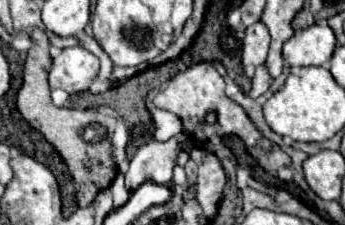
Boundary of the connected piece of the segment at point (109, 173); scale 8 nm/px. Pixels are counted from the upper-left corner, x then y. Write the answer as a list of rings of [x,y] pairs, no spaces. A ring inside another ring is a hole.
[[[32,30],[32,46],[24,64],[24,84],[16,98],[16,108],[22,118],[38,130],[62,156],[66,162],[74,182],[76,196],[80,198],[80,206],[86,206],[94,200],[98,190],[108,188],[116,176],[116,166],[112,160],[112,134],[116,128],[116,118],[104,110],[60,110],[50,100],[48,88],[48,70],[50,70],[50,54],[48,54],[48,36],[40,30]],[[84,130],[84,138],[82,138]],[[84,158],[92,160],[92,168],[84,168]]]

